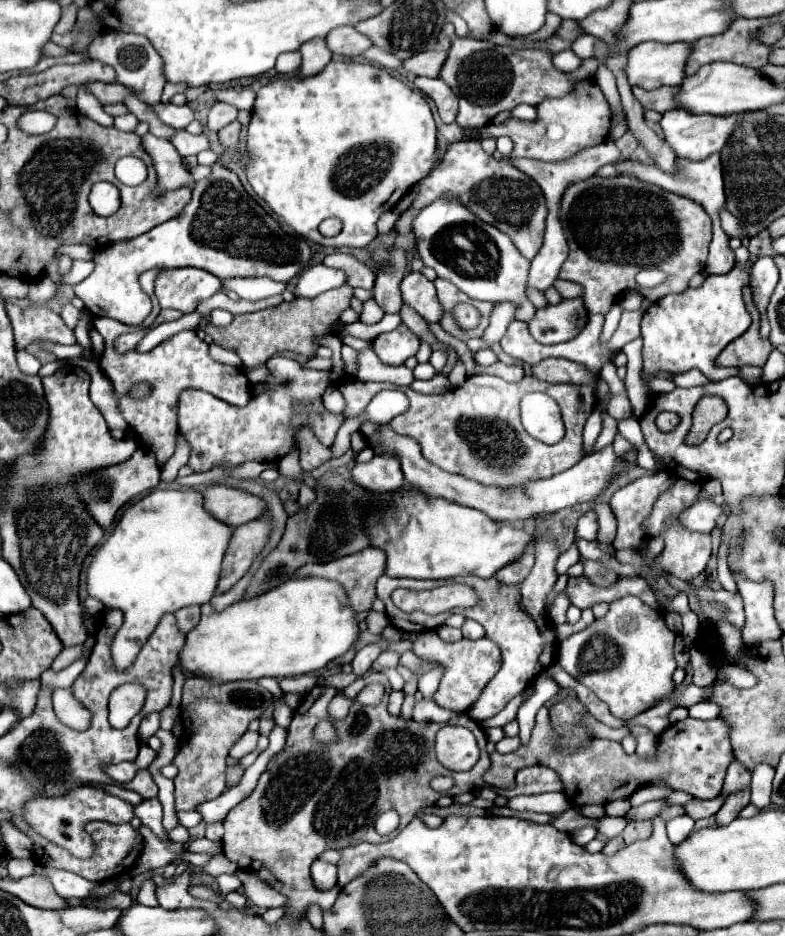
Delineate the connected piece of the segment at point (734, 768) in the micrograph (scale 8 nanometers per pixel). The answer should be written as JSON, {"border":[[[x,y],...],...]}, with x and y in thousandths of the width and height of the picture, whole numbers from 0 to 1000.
{"border":[[[935,810],[930,814],[930,818],[927,818],[920,846],[930,848],[930,846],[938,846],[938,844],[943,844],[943,842],[948,842],[953,838],[955,838],[955,825],[948,823],[948,818],[943,818],[943,814],[938,814],[938,810]]]}

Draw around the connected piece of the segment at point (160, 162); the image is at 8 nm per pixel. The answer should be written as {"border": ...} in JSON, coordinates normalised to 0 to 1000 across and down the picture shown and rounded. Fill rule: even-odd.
{"border":[[[183,143],[181,156],[196,173],[204,203],[222,203],[234,197],[247,199],[242,184],[232,177],[232,167],[224,162],[224,158],[214,150],[199,147],[194,143]]]}

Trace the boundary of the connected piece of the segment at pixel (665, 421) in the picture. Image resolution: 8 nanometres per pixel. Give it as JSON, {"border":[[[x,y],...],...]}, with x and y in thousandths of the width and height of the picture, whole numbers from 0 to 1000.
{"border":[[[842,440],[834,449],[838,459],[856,459],[864,451],[866,451],[864,443],[852,440]]]}

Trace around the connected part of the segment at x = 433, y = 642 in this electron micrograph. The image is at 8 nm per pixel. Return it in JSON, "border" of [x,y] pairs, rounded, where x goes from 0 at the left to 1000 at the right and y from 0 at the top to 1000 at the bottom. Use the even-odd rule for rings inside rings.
{"border":[[[553,673],[538,675],[530,682],[527,697],[530,697],[530,701],[540,701],[545,705],[555,705],[558,709],[566,712],[566,722],[561,726],[558,739],[553,741],[553,750],[558,754],[563,754],[568,759],[578,759],[583,763],[591,763],[594,759],[601,756],[606,746],[611,746],[611,739],[617,737],[617,733],[637,716],[637,709],[639,709],[637,692],[629,686],[624,686],[622,682],[611,682],[611,684],[589,682],[583,686],[571,688],[571,686],[561,684]]]}

